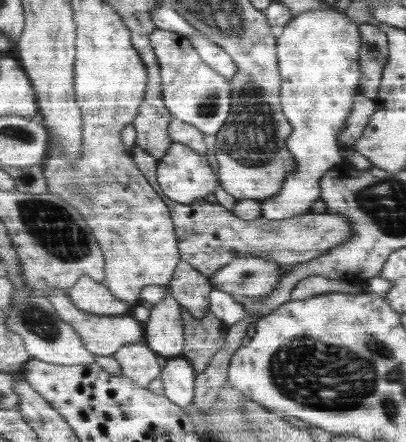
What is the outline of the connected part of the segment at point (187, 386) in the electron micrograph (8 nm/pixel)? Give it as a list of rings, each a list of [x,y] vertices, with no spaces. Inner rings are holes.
[[[183,355],[166,358],[160,378],[164,396],[178,406],[188,406],[194,398],[196,372]]]

